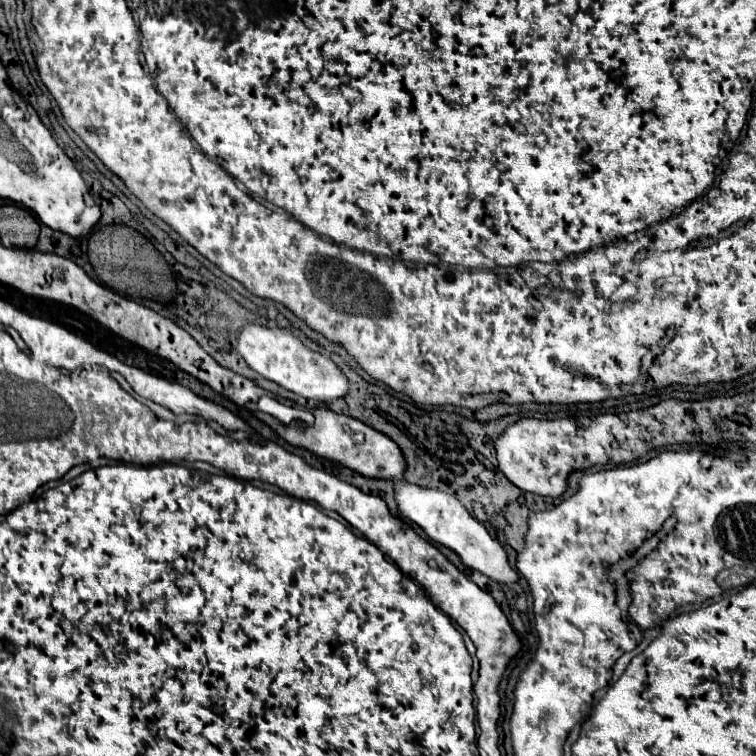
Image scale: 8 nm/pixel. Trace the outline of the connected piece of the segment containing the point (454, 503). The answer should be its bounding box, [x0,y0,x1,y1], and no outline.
[395,481,519,585]

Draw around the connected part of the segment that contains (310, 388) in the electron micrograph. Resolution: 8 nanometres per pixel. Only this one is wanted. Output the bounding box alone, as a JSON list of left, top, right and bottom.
[237,325,349,403]

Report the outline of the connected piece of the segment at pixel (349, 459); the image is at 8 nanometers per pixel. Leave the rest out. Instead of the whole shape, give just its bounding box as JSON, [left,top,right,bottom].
[265,409,407,481]

